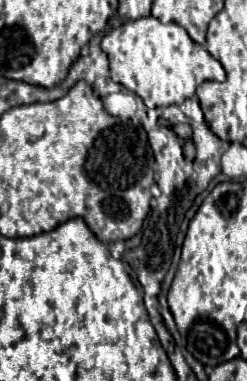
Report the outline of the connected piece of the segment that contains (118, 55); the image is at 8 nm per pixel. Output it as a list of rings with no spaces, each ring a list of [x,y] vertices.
[[[153,16],[127,20],[101,40],[103,52],[109,56],[111,80],[143,98],[147,108],[183,104],[205,80],[225,80],[225,68],[201,44],[193,42],[179,24],[163,24]]]

